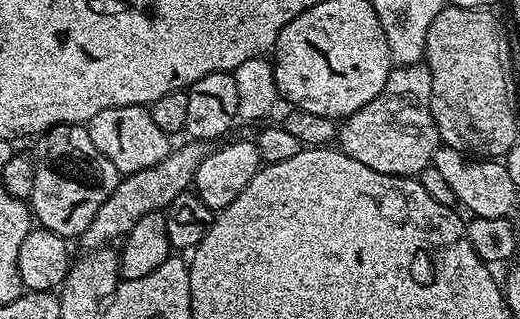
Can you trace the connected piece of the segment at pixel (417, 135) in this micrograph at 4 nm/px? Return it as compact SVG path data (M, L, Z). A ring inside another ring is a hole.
M413 64L392 69L382 92L358 112L348 115L338 126L338 149L350 160L374 168L374 172L396 174L400 178L419 176L432 165L435 150L442 143L432 115L432 81L427 65Z

